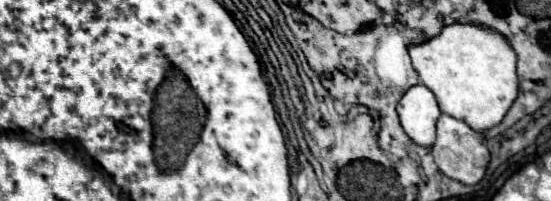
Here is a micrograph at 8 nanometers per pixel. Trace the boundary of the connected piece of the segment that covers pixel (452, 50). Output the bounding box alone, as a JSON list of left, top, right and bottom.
[410,22,518,132]

